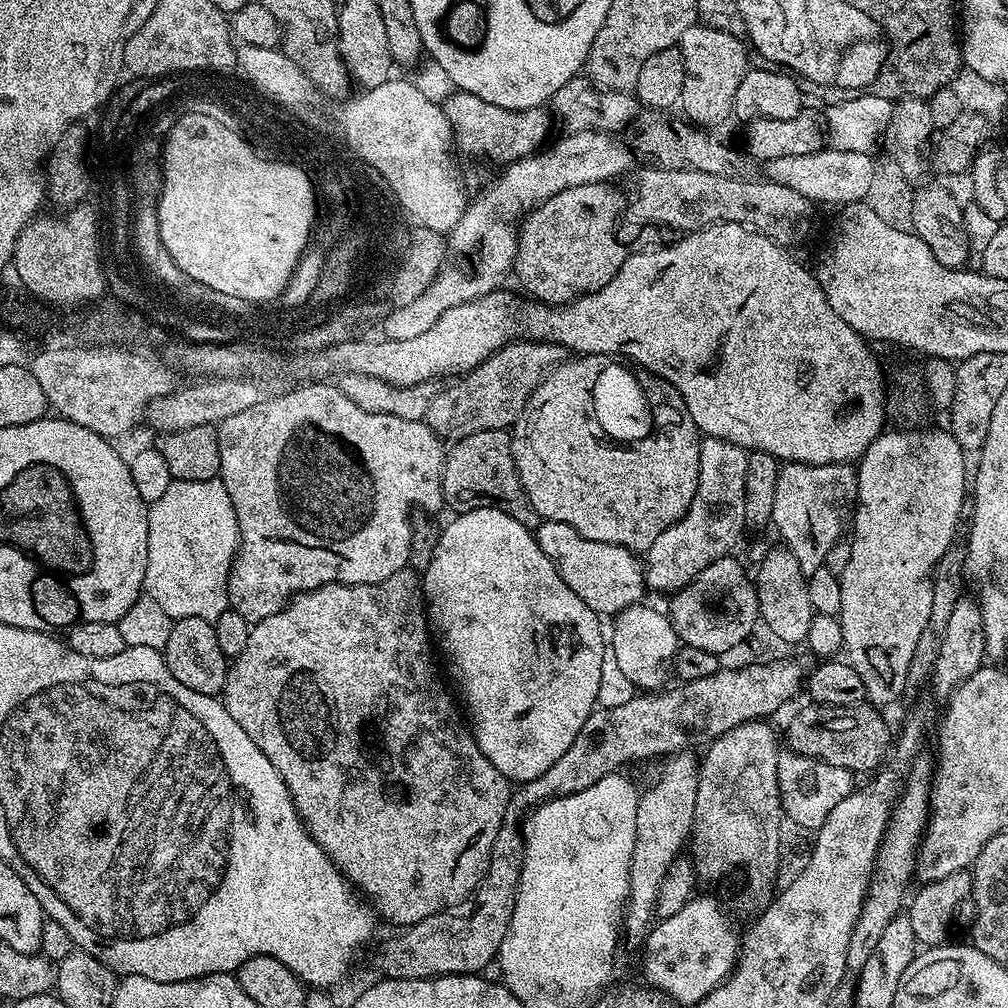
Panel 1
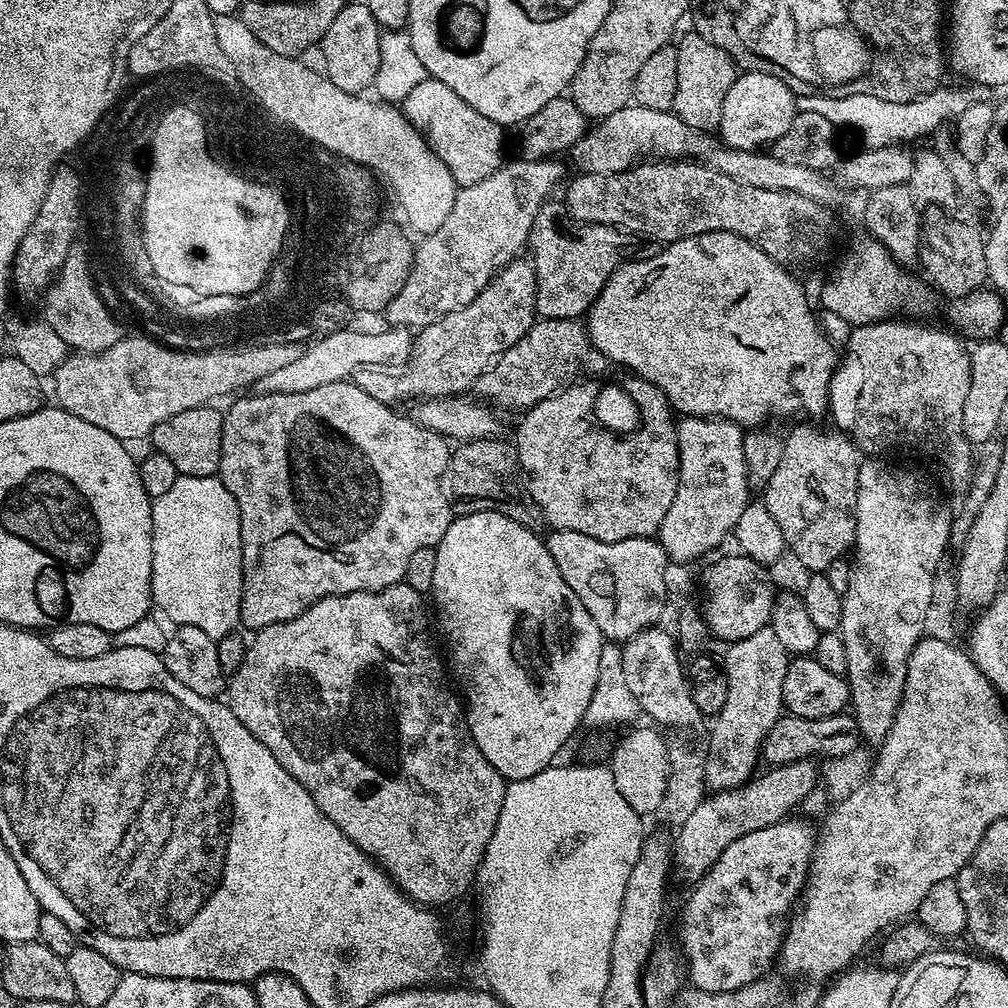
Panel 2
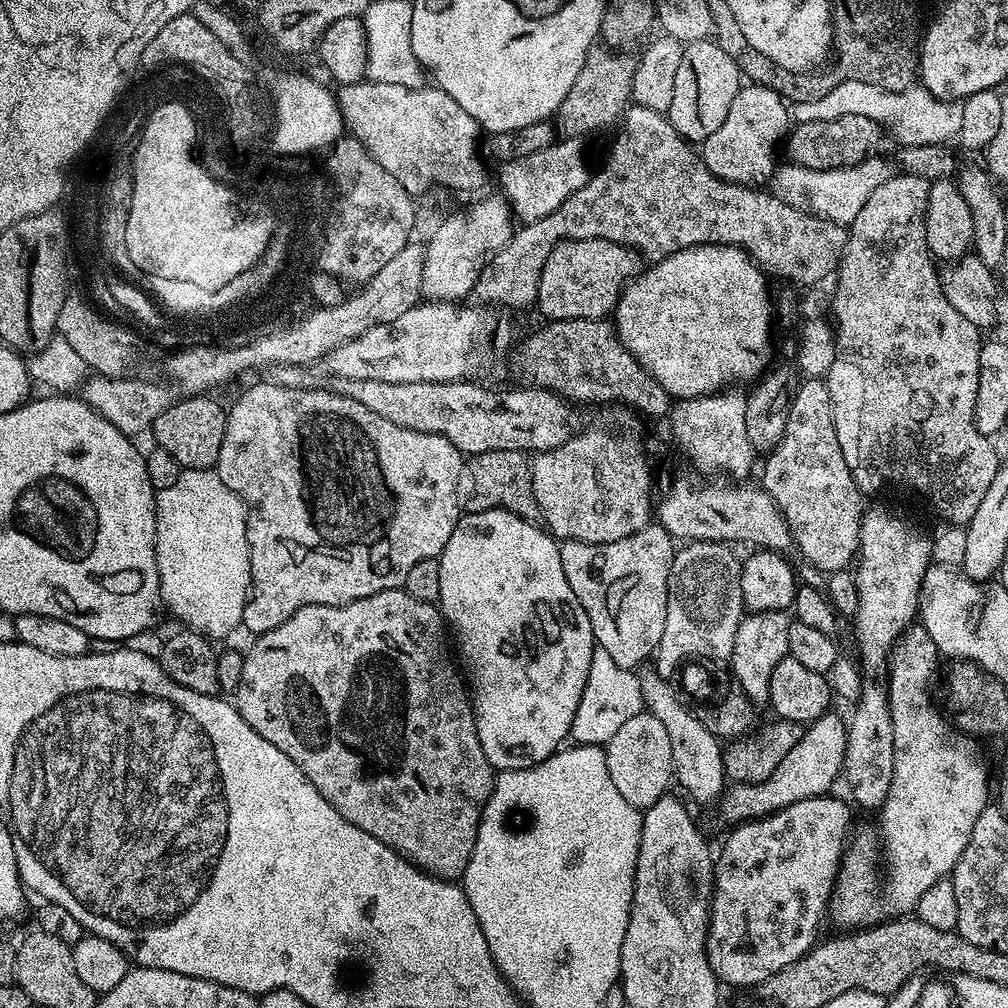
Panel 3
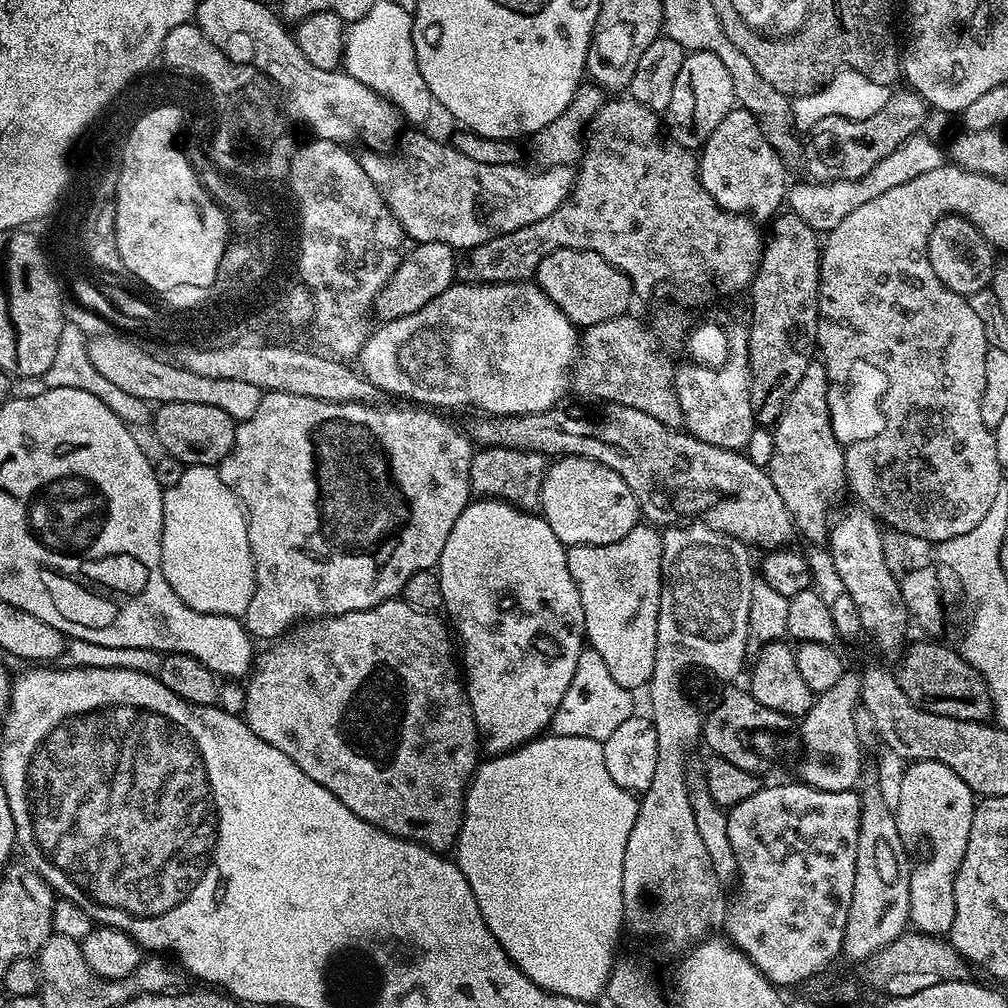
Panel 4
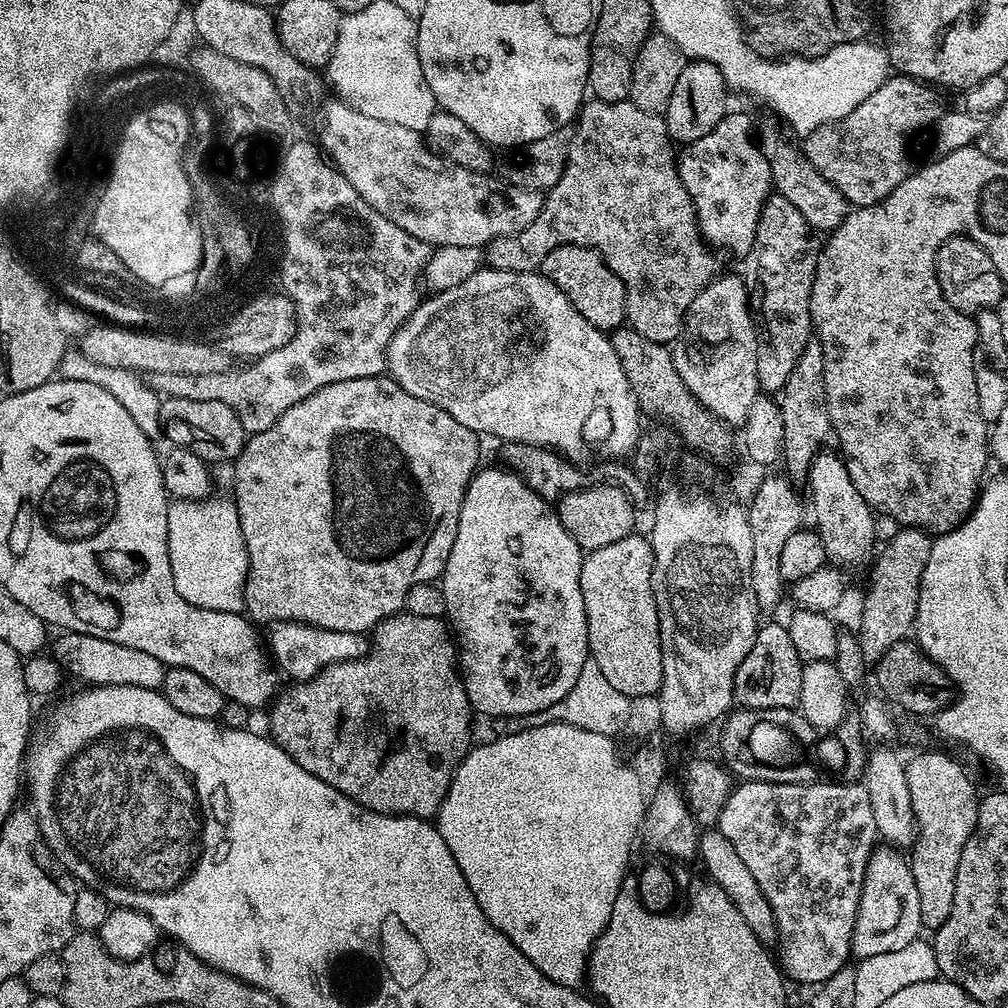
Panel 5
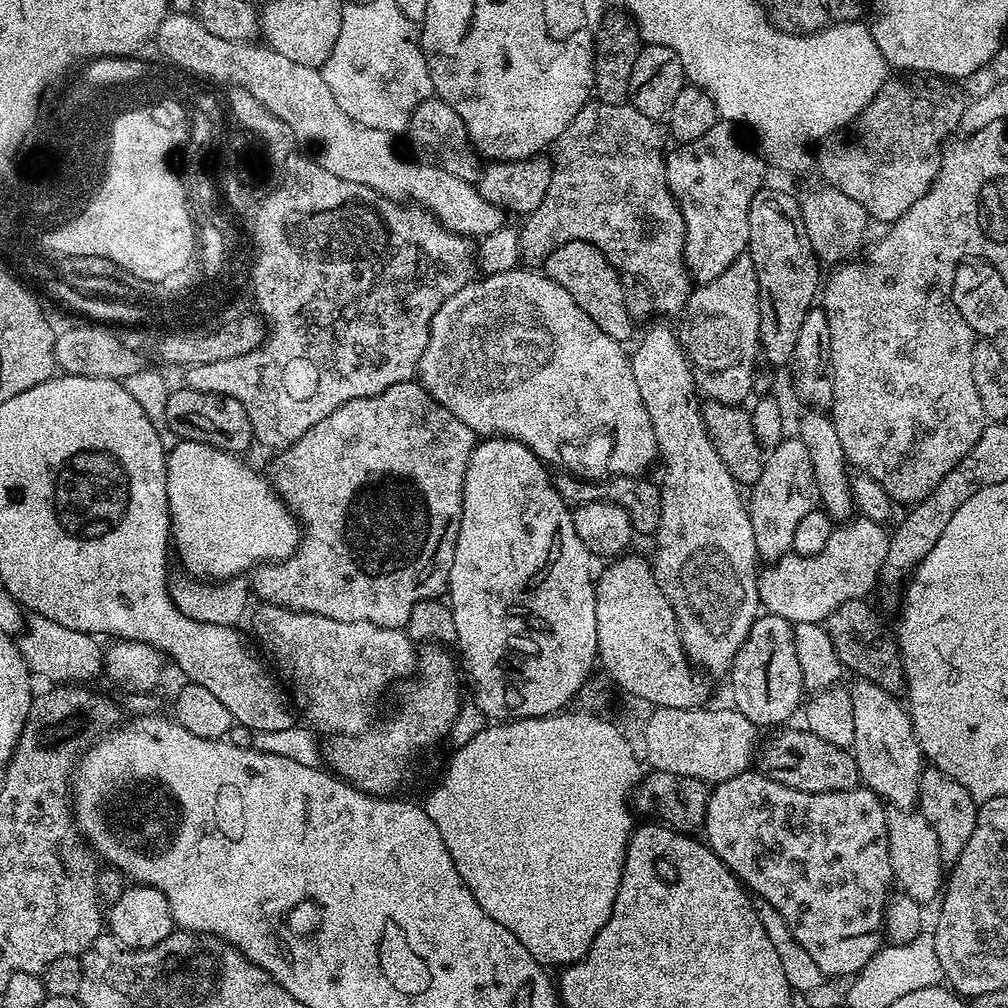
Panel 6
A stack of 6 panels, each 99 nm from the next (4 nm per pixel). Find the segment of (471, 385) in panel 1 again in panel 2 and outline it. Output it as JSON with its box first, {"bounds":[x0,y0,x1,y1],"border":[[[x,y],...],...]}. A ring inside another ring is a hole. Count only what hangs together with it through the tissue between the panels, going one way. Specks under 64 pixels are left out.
{"bounds":[474,318,610,410],"border":[[[540,318],[523,338],[514,342],[510,350],[503,352],[496,363],[476,379],[474,392],[481,396],[481,401],[497,409],[527,410],[547,396],[559,392],[561,388],[567,388],[581,374],[588,378],[600,378],[607,368],[610,368],[609,360],[592,345],[587,327],[579,319]]]}

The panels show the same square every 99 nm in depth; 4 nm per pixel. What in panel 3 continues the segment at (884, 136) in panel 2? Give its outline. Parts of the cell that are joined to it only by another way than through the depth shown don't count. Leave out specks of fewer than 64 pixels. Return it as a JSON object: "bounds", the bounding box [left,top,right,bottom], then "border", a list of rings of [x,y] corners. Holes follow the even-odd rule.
{"bounds":[794,84,962,146],"border":[[[839,84],[826,92],[822,98],[802,102],[795,105],[794,116],[799,123],[805,124],[811,120],[829,120],[830,118],[842,118],[846,114],[862,114],[866,118],[877,122],[889,120],[892,124],[912,124],[912,137],[910,143],[914,146],[930,146],[931,144],[947,145],[947,140],[955,141],[962,130],[962,103],[959,100],[940,100],[934,94],[930,94],[923,86],[910,87],[904,92],[887,92],[878,86],[869,84]]]}

